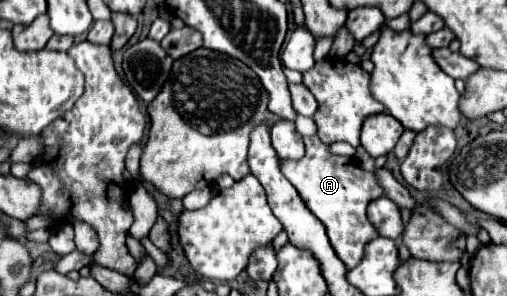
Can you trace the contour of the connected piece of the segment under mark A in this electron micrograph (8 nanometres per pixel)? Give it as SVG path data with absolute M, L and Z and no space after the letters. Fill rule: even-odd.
M316 135L304 137L304 145L306 153L302 159L280 159L282 173L296 187L306 207L324 223L340 261L346 269L354 269L362 259L364 245L378 237L378 231L374 231L374 225L366 217L366 207L372 199L382 197L384 189L380 187L378 177L372 171L364 171L354 157L330 155L328 147Z

